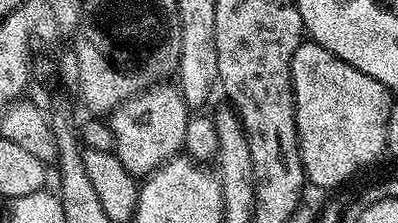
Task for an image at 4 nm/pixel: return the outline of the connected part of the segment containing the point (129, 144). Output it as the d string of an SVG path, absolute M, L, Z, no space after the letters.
M171 83L148 85L117 104L110 112L110 126L116 138L114 154L127 171L151 173L167 163L183 148L190 108L184 103L180 88Z

